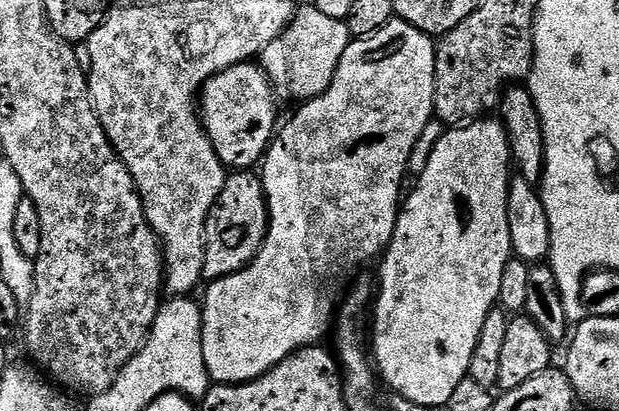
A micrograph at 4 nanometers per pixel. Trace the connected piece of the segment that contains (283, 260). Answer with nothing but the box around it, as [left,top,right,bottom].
[200,19,437,385]

